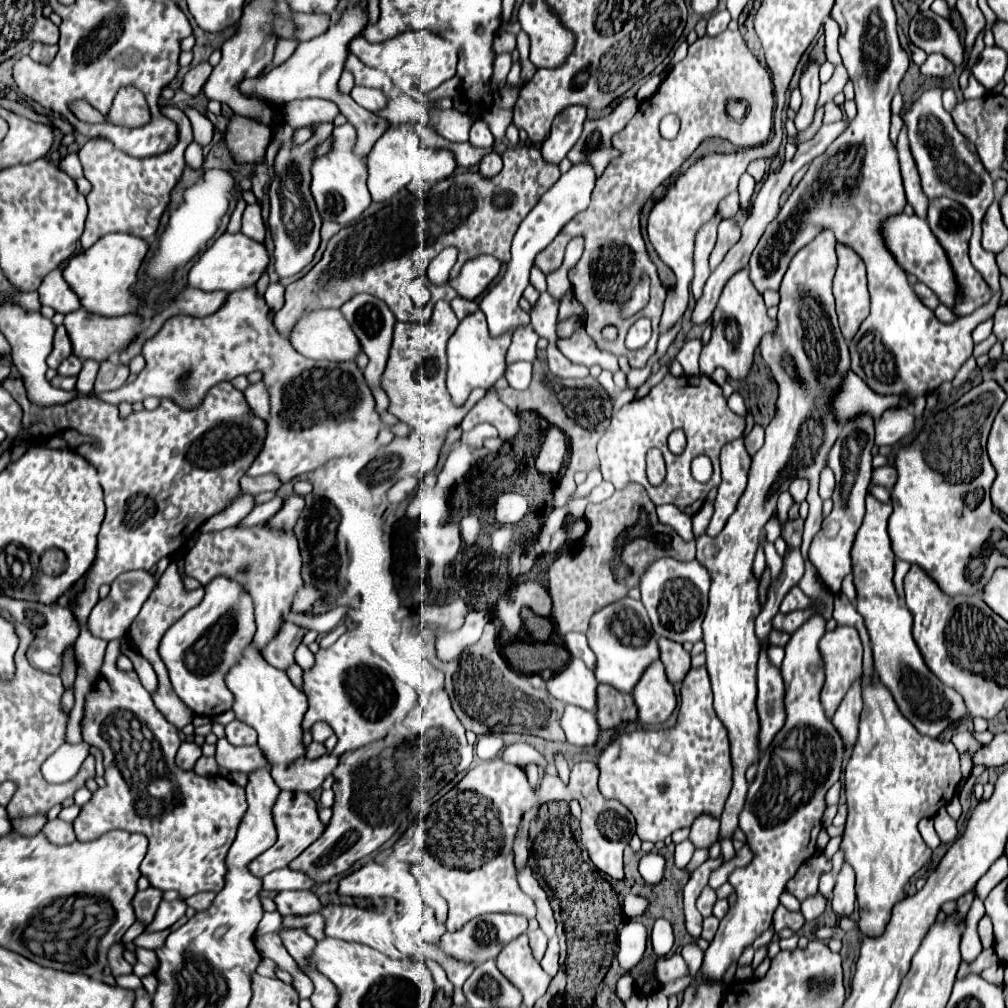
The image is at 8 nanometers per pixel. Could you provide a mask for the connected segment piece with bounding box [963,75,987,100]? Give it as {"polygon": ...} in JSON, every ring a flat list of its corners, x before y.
{"polygon":[[970,75,968,86,963,91,964,99,971,100,971,98,981,98,985,92,987,92,987,90,985,90,985,88,983,88,975,78,973,78,973,75]]}

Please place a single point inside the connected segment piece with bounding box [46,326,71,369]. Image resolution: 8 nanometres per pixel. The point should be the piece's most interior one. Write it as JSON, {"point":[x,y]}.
{"point":[61,346]}

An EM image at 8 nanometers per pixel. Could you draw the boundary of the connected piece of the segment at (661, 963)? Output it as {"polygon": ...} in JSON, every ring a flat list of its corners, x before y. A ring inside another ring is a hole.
{"polygon":[[673,954,671,958,659,958,655,962,655,978,659,982,667,982,667,980,675,980,681,976,687,976,687,964,681,958,681,954]]}

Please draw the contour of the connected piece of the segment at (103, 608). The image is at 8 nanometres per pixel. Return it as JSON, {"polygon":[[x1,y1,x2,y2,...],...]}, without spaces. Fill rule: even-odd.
{"polygon":[[133,570,133,572,125,572,125,574,117,576,117,580,113,580,113,584,111,584,109,594,105,598,101,598,95,604,95,608,91,610,91,614,87,618,89,632,97,638,107,640,107,642,127,636,131,622,135,620,135,616,141,610,143,602,153,592,153,586,155,586,155,578,153,578,151,572,145,572,145,570]]}

